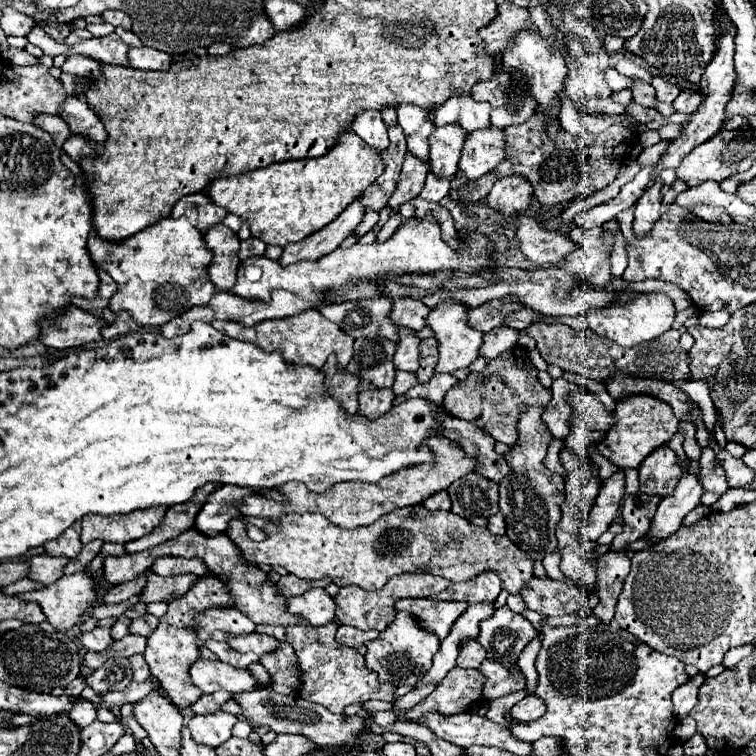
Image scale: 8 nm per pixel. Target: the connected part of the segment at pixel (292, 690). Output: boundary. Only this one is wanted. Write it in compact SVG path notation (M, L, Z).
M283 642L281 648L275 654L265 654L259 662L267 668L267 672L271 676L271 682L273 682L271 688L275 692L293 694L293 696L299 694L301 670L299 670L295 652L287 642Z

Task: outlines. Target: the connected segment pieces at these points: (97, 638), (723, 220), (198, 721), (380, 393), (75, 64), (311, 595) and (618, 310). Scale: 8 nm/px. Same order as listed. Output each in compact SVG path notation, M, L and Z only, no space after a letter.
M93 628L91 632L85 632L81 636L81 644L87 648L87 650L107 650L111 644L113 644L113 638L111 638L111 630L109 628Z
M697 206L693 210L693 214L697 218L703 218L703 220L709 220L709 222L715 222L715 224L731 224L733 222L731 216L721 206Z
M217 710L213 714L193 716L187 726L189 726L191 736L197 744L217 748L219 744L223 744L231 736L231 728L235 722L237 722L237 718L233 714Z
M369 390L369 392L361 392L359 394L359 412L365 414L367 418L377 418L381 414L385 414L387 410L391 410L393 406L393 390Z
M71 56L65 60L61 66L63 72L71 72L75 76L85 76L85 78L99 78L99 62L87 58L87 56Z
M313 588L301 596L287 598L287 608L293 614L301 614L313 626L323 626L335 620L335 602L325 588Z
M655 292L635 294L635 298L631 298L631 302L605 306L603 310L589 310L587 312L589 326L599 336L609 338L623 348L631 348L631 346L637 346L641 342L659 338L663 332L667 332L671 328L673 318L675 318L675 306L673 306L671 298L667 298L665 294L655 294Z

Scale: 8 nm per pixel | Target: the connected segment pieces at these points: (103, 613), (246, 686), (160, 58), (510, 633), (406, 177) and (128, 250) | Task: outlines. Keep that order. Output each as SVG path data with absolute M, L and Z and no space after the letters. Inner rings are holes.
M135 594L135 598L129 598L127 602L119 602L119 604L99 604L95 608L91 608L91 616L95 616L97 620L107 618L107 616L121 616L127 608L135 606L135 602L141 600L141 594Z
M199 658L191 666L191 680L197 688L201 688L203 694L213 694L217 690L239 694L259 688L259 680L249 670L239 670L223 662L211 662L205 658Z
M147 46L129 48L127 58L131 68L141 68L141 70L167 70L173 60L169 54L161 50L151 50Z
M507 606L497 608L497 612L481 622L481 632L477 642L487 650L487 658L503 662L511 674L517 674L515 662L521 650L539 632L521 614L509 610Z
M407 152L405 162L403 162L403 170L401 170L401 178L397 182L397 190L389 198L393 212L397 212L401 204L419 196L425 176L427 176L427 162L419 162L419 158L415 158L415 154Z
M163 218L123 242L107 242L95 232L89 234L87 250L97 268L103 268L115 282L117 292L109 302L113 312L127 310L141 326L159 328L161 324L187 312L191 306L205 306L217 292L209 280L207 266L211 250L205 236L187 222L187 218Z

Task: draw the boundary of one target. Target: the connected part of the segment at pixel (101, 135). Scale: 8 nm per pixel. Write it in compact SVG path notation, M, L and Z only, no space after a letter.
M67 96L67 102L63 102L63 114L61 116L69 124L69 130L73 134L87 136L95 142L103 142L107 138L107 132L105 132L101 120L81 98Z

